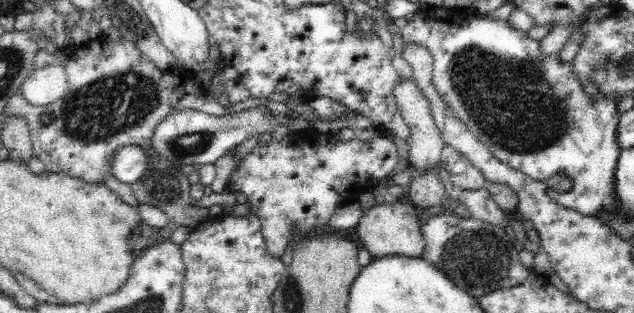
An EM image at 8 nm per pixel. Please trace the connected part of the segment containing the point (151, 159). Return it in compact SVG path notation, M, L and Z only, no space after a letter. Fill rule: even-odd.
M141 146L120 147L115 152L115 159L111 161L111 171L115 179L121 183L135 183L155 163L157 156L146 152Z

